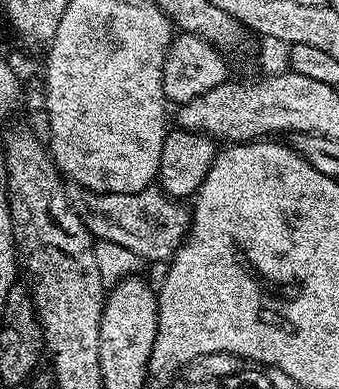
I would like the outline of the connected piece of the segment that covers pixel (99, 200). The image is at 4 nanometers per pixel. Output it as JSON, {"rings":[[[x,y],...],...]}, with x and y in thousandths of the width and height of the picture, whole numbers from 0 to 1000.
{"rings":[[[209,468],[195,476],[195,509],[274,612],[354,627],[428,674],[501,671],[560,589],[560,537],[546,535],[549,527],[537,517],[496,506],[481,488],[451,473],[398,496],[289,496]]]}

